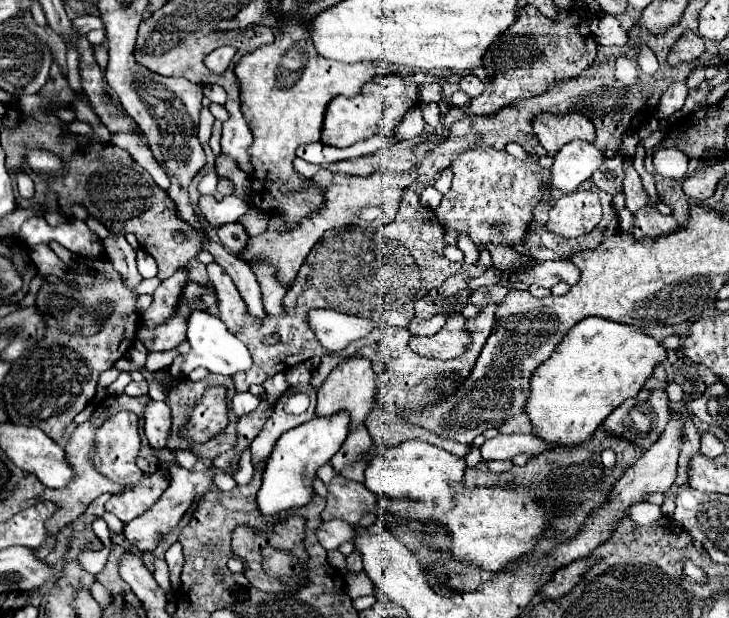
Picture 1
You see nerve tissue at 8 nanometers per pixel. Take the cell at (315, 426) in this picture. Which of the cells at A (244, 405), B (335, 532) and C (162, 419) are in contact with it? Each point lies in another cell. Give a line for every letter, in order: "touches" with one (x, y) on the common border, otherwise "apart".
A: apart
B: apart
C: apart

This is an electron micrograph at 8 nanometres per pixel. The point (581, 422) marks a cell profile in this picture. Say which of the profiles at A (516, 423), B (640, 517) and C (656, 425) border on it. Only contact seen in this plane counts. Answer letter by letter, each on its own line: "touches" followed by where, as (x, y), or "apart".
A: touches (528, 420)
B: apart
C: touches (622, 403)

